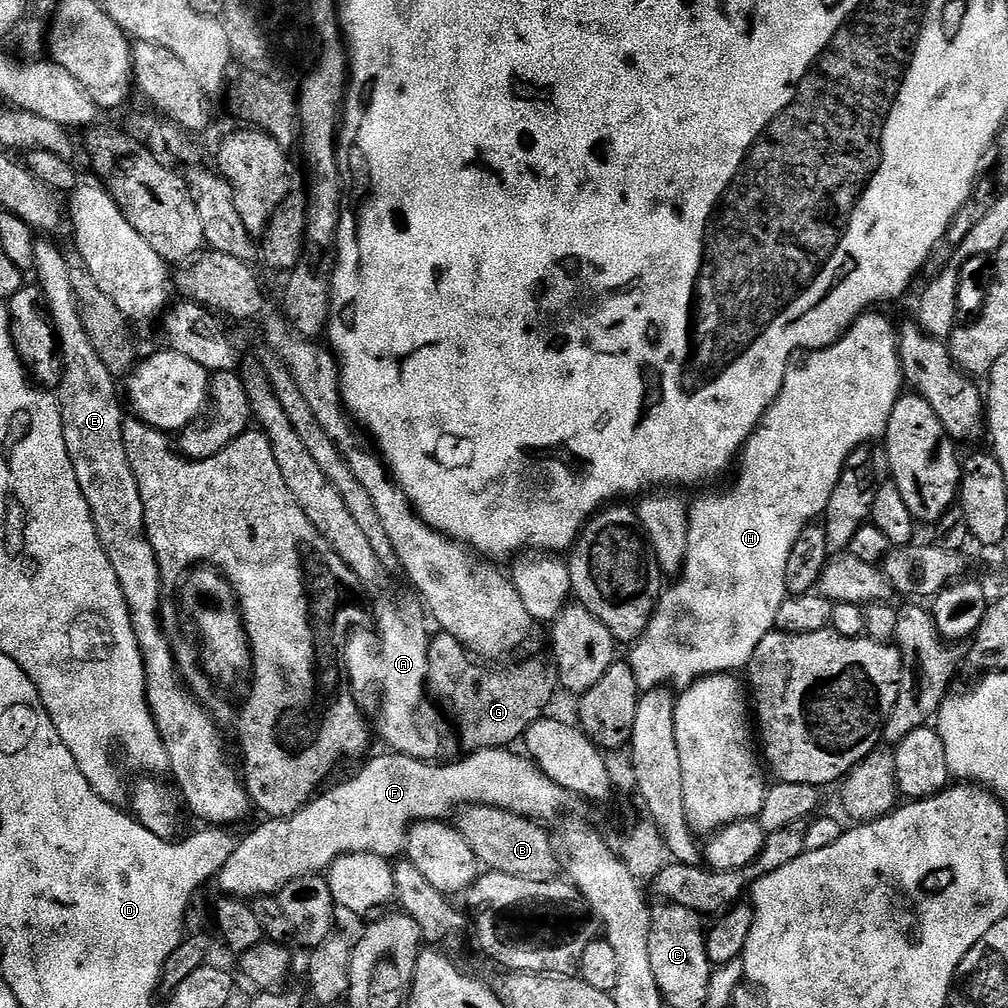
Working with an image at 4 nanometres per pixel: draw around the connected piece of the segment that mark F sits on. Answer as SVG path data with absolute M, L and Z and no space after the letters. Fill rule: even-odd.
M508 748L469 751L465 760L456 760L453 764L419 760L393 751L389 751L387 755L376 756L373 760L365 759L365 764L357 770L356 776L350 777L345 784L321 791L305 808L292 816L277 820L265 819L265 824L258 825L245 840L243 837L237 843L234 854L230 854L230 862L226 862L226 866L220 871L218 883L224 891L221 893L232 898L276 896L290 882L301 880L304 876L327 873L339 856L372 852L375 856L385 858L399 857L407 849L408 829L412 825L421 820L447 821L457 810L467 808L470 804L498 806L530 820L549 822L570 801L568 791L548 778L527 755L515 756Z

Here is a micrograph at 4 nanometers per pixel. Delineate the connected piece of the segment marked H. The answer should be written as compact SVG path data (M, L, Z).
M869 310L859 316L852 327L828 348L817 348L809 351L804 364L797 363L789 367L786 378L782 382L782 390L778 398L768 408L768 413L760 420L760 424L752 431L748 441L744 443L743 449L738 457L738 467L735 469L736 481L729 486L725 492L708 492L695 501L691 501L688 510L688 549L684 559L684 570L678 579L663 589L660 600L656 603L654 614L642 634L642 638L631 645L630 663L634 670L634 678L638 678L638 686L641 690L656 690L661 686L671 686L676 690L689 688L691 684L703 678L703 676L719 676L721 674L736 674L747 669L754 650L758 650L758 642L766 638L768 632L776 627L779 607L789 595L786 586L786 562L790 562L790 550L794 550L794 542L806 530L809 524L819 521L824 515L826 506L830 502L830 494L834 494L834 486L838 486L838 478L846 466L846 458L859 446L859 444L871 444L879 441L887 433L888 419L894 410L894 406L900 401L900 397L906 388L904 371L900 365L900 351L898 332L892 324L883 316L883 311Z

